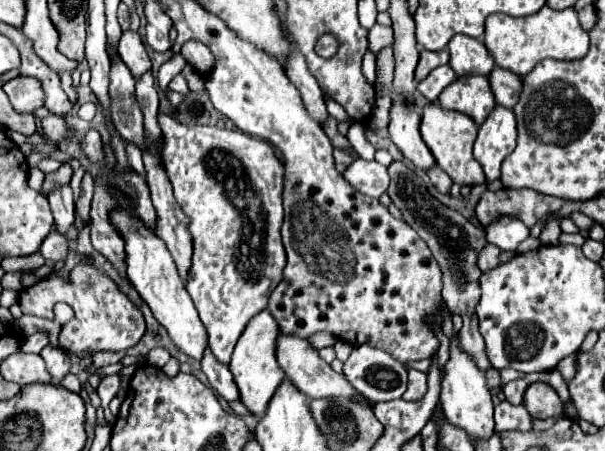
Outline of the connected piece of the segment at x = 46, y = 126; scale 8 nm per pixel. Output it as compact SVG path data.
M49 115L43 119L43 131L47 135L47 139L51 141L61 141L61 139L69 139L69 127L65 123L65 119L57 117L57 115Z

